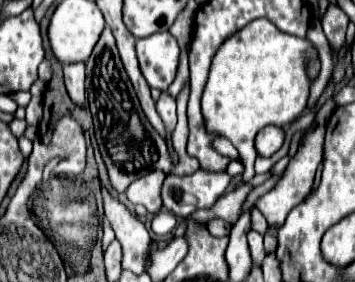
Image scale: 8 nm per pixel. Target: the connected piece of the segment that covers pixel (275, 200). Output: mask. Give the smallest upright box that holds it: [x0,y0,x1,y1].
[256,126,324,227]

